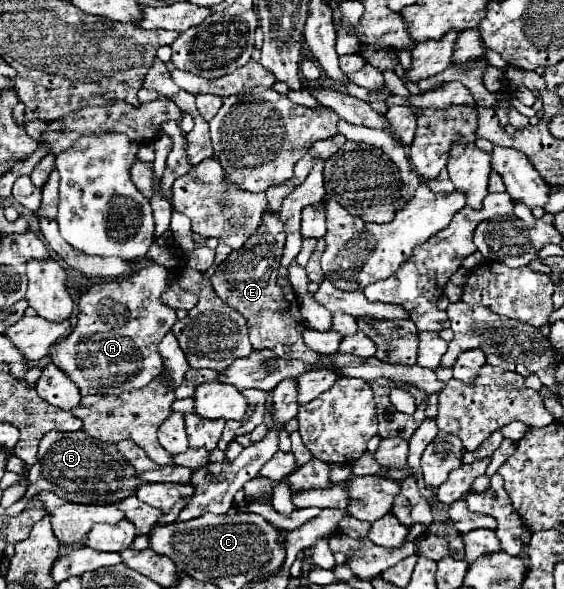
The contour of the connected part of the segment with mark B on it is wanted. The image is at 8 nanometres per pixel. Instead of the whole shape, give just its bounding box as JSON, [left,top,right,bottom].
[26,432,192,504]

